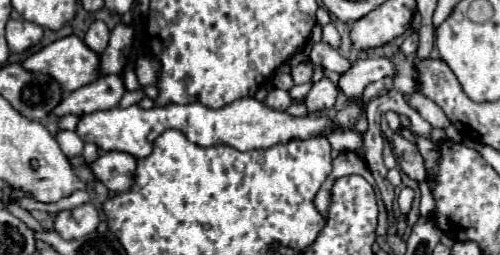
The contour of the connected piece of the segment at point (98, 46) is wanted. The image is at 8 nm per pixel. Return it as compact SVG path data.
M94 21L94 23L90 25L90 29L86 31L84 43L86 43L92 51L102 53L102 51L106 49L106 45L108 45L108 39L110 39L110 31L108 31L106 23L104 23L104 21Z

